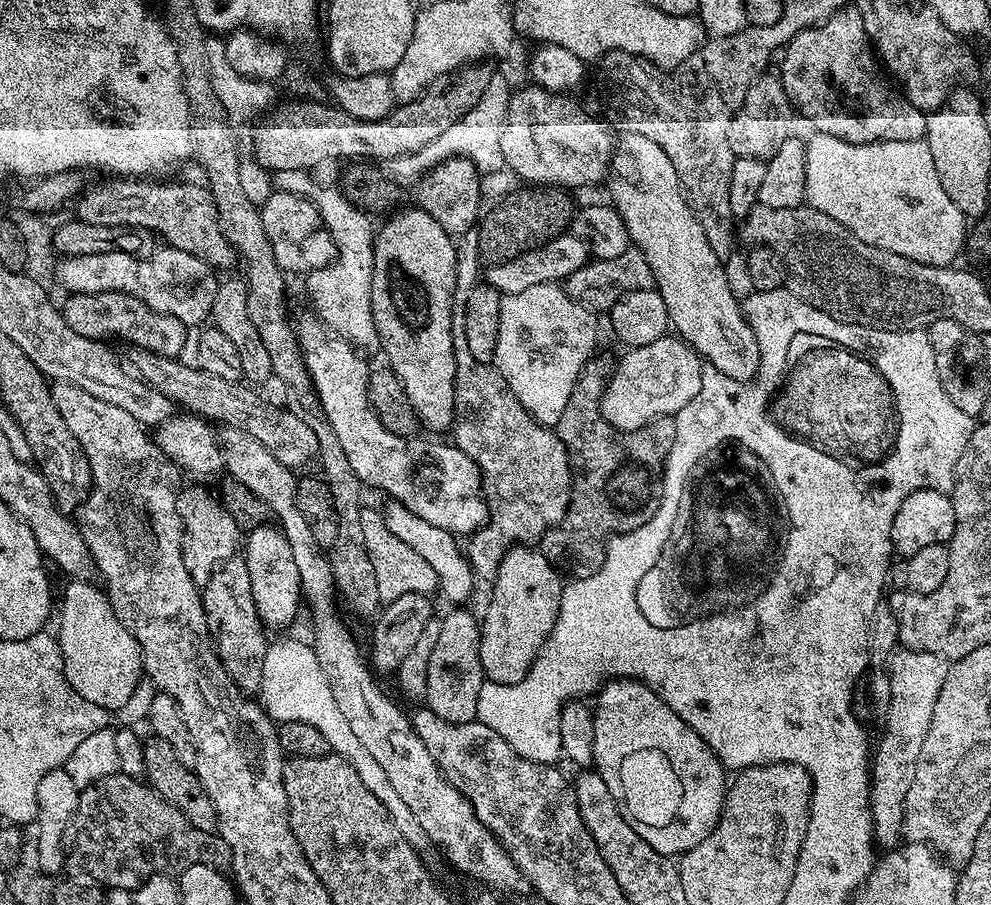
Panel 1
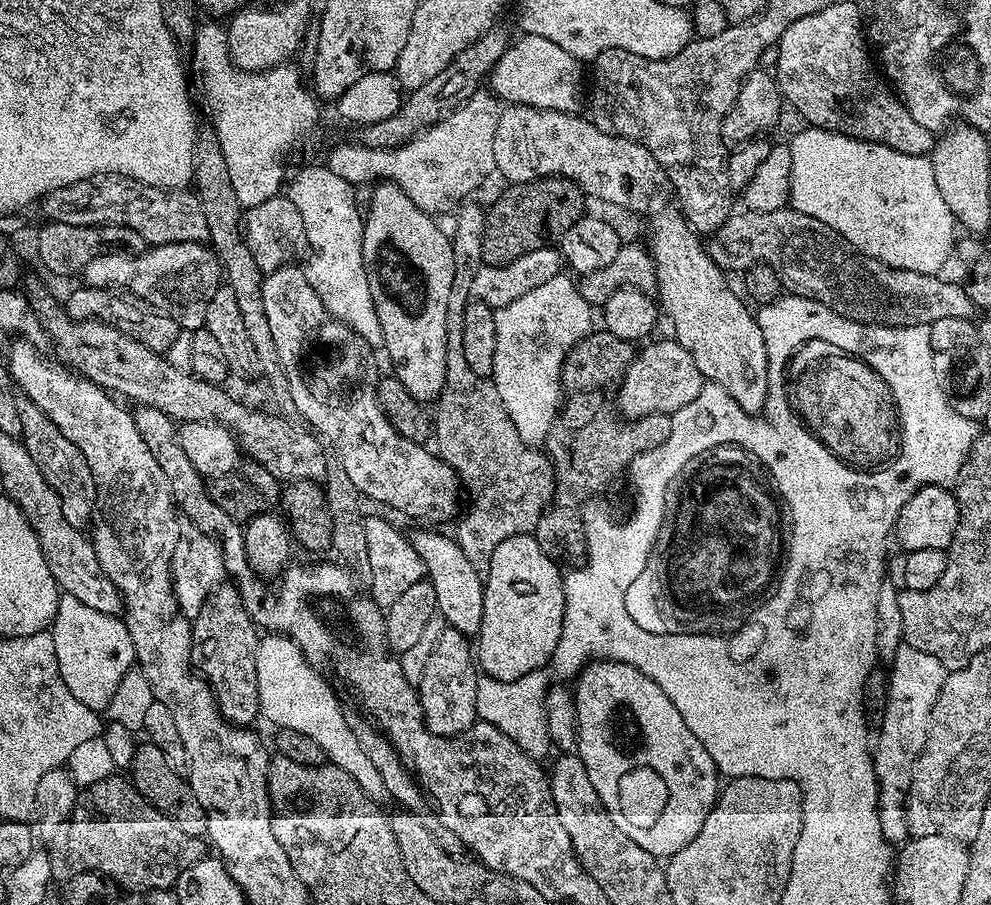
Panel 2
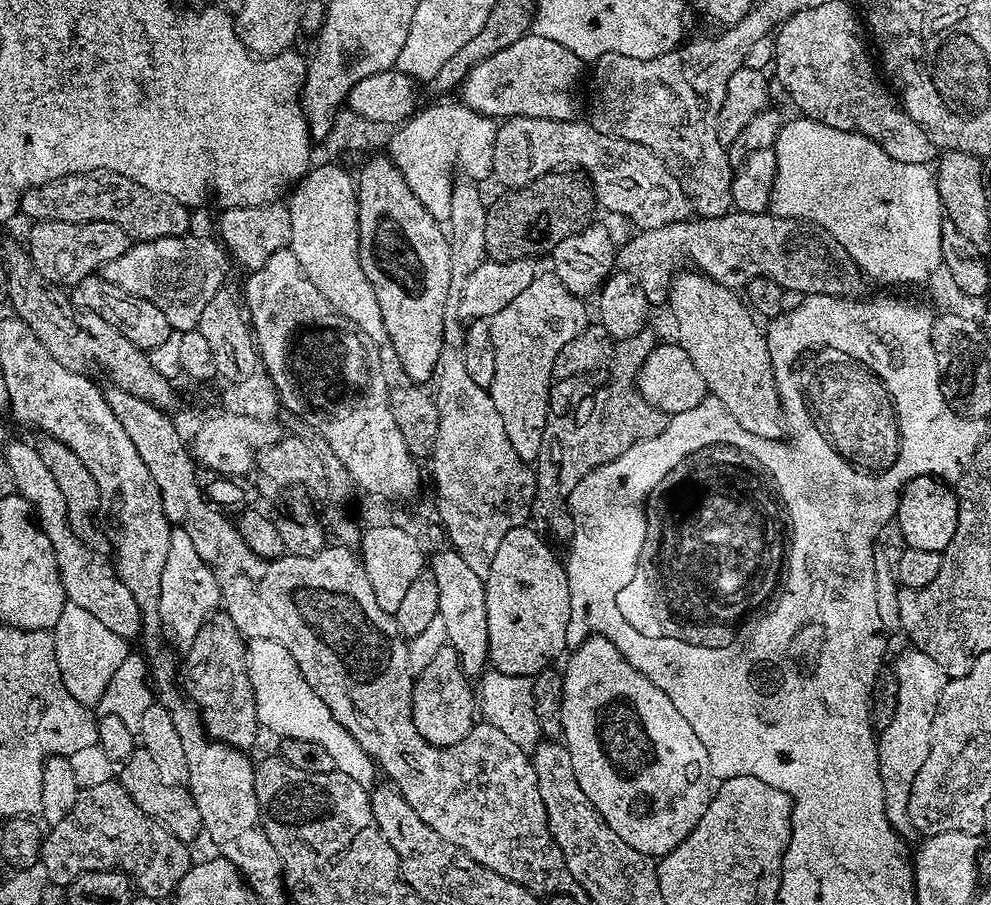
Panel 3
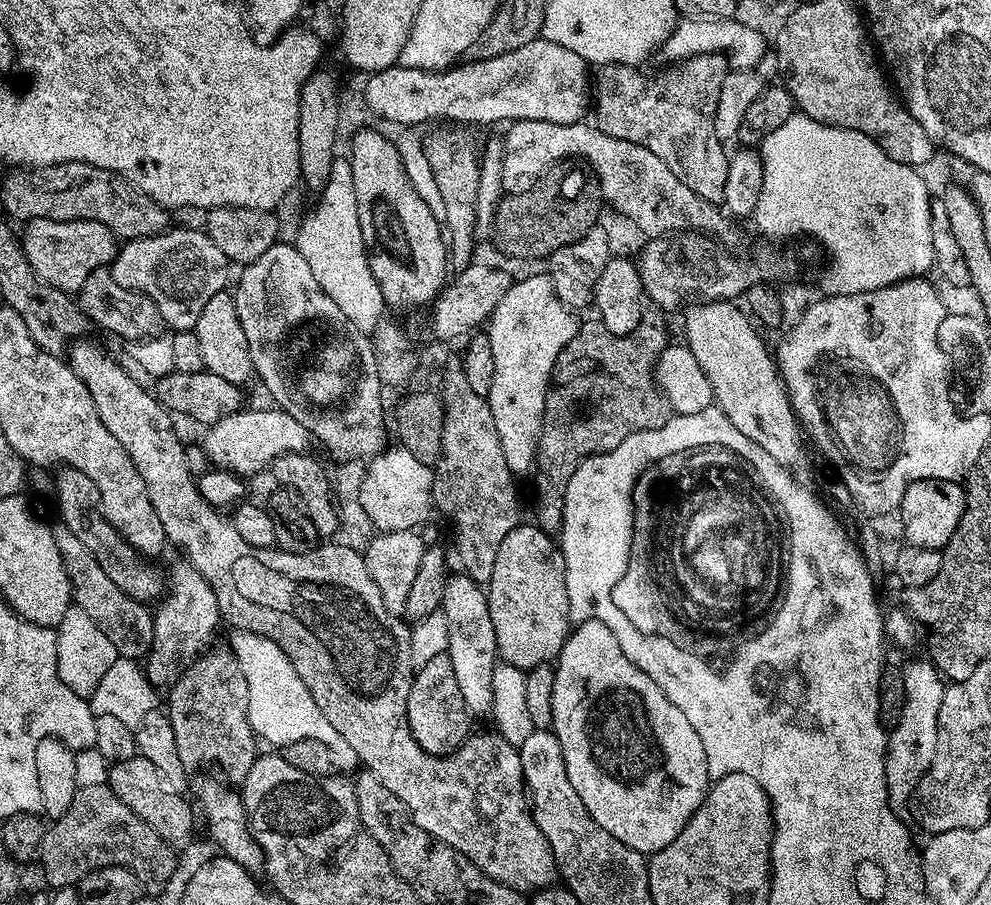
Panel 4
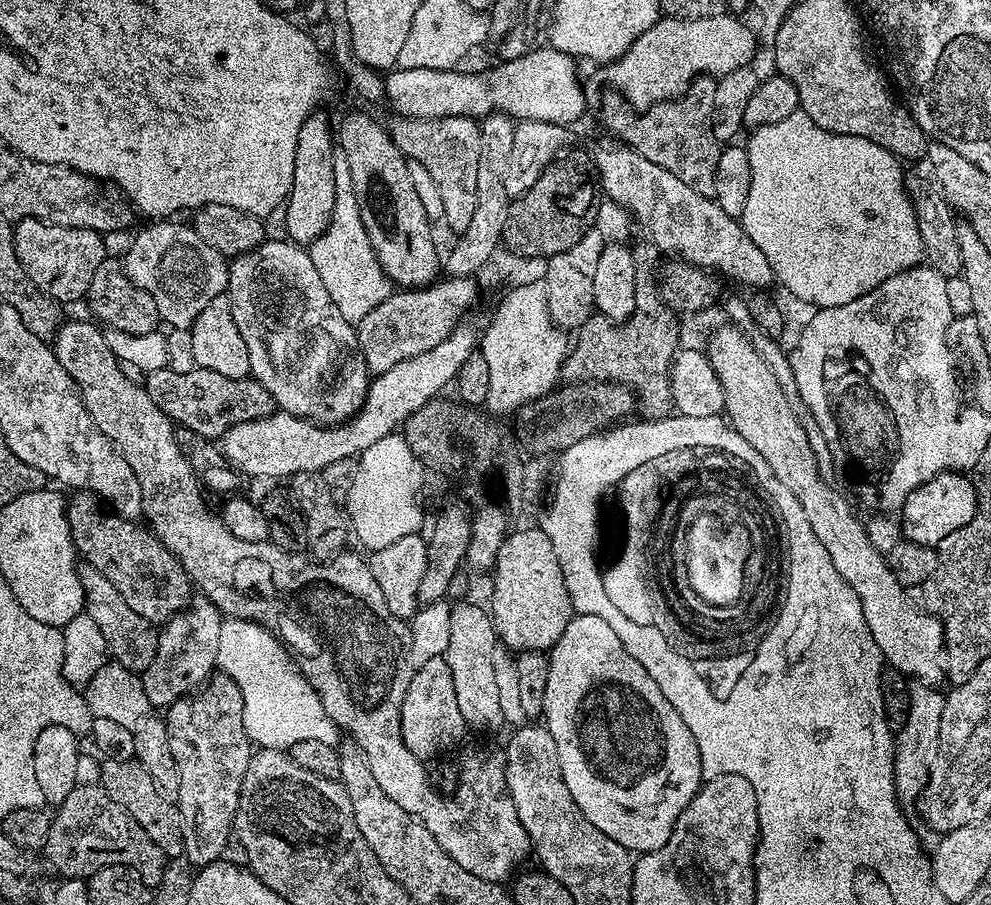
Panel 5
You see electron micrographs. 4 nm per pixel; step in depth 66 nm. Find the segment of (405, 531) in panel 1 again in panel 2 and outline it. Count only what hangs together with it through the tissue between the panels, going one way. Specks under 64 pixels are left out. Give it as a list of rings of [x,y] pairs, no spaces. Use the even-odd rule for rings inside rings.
[[[416,532],[410,536],[414,550],[418,550],[418,558],[422,558],[426,579],[434,586],[434,595],[438,598],[436,611],[444,617],[447,627],[458,630],[462,635],[469,638],[475,637],[480,630],[482,622],[482,602],[484,601],[485,577],[474,566],[470,566],[466,554],[462,554],[462,546],[451,535],[443,536],[440,532]]]

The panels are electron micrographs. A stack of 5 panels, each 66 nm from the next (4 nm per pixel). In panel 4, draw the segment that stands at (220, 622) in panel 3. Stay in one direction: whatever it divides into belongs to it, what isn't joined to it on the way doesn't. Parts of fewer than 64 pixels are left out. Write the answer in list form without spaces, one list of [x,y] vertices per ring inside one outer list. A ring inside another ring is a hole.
[[[209,647],[185,670],[182,678],[167,689],[166,715],[170,726],[174,726],[178,758],[182,758],[182,766],[189,774],[196,774],[207,764],[217,764],[228,775],[229,785],[240,786],[258,755],[258,737],[248,721],[250,686],[246,686],[242,666],[238,666],[231,647],[216,647]]]

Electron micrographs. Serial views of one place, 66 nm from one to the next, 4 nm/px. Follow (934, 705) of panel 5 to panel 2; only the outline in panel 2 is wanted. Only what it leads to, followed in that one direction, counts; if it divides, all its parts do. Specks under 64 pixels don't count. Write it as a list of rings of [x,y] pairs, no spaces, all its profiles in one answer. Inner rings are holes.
[[[902,646],[890,662],[892,677],[886,680],[886,703],[882,713],[884,721],[880,724],[880,737],[875,737],[872,761],[876,771],[876,781],[880,797],[880,821],[882,834],[893,846],[903,846],[910,839],[908,830],[908,791],[912,785],[912,772],[916,768],[918,758],[926,746],[926,734],[930,726],[930,718],[934,710],[934,702],[938,702],[938,694],[942,694],[942,686],[946,682],[949,669],[944,667],[934,654],[922,654],[922,650],[914,650]]]

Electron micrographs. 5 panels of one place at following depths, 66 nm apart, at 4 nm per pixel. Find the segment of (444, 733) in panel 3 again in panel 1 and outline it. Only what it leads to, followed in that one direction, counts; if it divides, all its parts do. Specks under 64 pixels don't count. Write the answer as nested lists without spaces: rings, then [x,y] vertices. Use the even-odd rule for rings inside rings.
[[[456,606],[442,616],[438,630],[438,642],[434,642],[434,650],[430,654],[430,666],[426,670],[426,694],[423,703],[438,718],[451,724],[471,724],[476,720],[478,710],[478,690],[482,690],[485,674],[480,657],[480,620],[468,613],[464,606]]]

